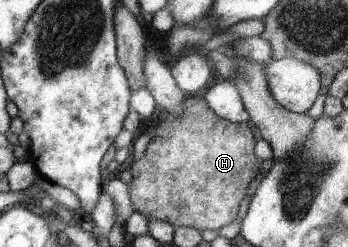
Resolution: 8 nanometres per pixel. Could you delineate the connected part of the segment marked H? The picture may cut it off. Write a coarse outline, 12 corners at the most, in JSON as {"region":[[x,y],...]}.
{"region":[[189,95],[132,164],[135,211],[238,220],[262,172],[255,124]]}

